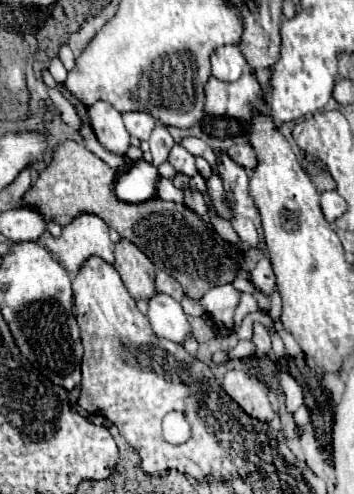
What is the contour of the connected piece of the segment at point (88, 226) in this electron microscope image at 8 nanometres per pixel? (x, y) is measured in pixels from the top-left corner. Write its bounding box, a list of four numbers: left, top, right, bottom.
[39,213,113,275]

